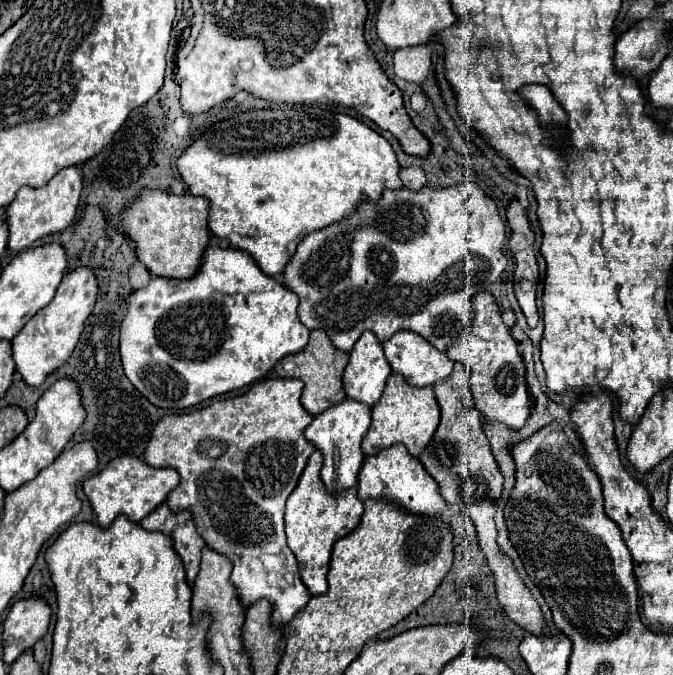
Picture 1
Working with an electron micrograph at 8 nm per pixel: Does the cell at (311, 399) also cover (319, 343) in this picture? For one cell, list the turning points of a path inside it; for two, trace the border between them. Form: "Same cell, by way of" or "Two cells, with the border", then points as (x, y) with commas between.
Same cell, by way of (319, 374)

